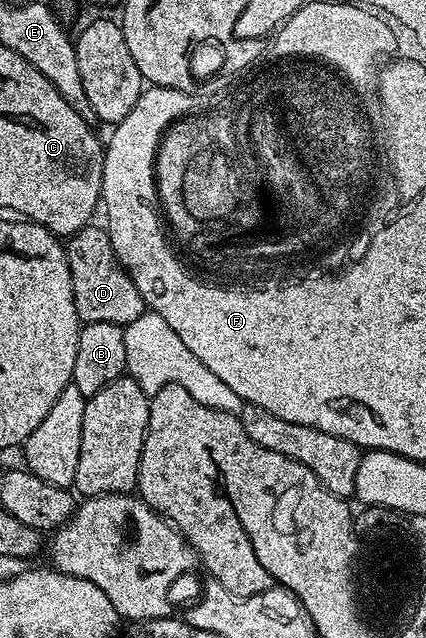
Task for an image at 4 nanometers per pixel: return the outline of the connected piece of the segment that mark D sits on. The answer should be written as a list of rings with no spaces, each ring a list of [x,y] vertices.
[[[95,226],[81,228],[65,243],[79,318],[83,323],[109,321],[120,325],[137,321],[137,317],[141,317],[145,310],[141,293],[137,293],[137,285],[133,285],[131,276],[119,264],[119,258],[113,253],[113,245],[106,230],[102,226]]]

